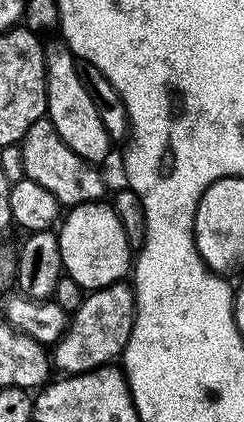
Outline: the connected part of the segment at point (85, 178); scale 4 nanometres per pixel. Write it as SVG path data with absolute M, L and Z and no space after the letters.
M44 118L33 122L24 134L21 147L23 149L23 171L26 179L37 182L57 198L60 205L74 206L88 204L90 200L102 201L103 180L99 177L100 170L94 163L86 163L73 152L58 136L57 130L50 120Z

